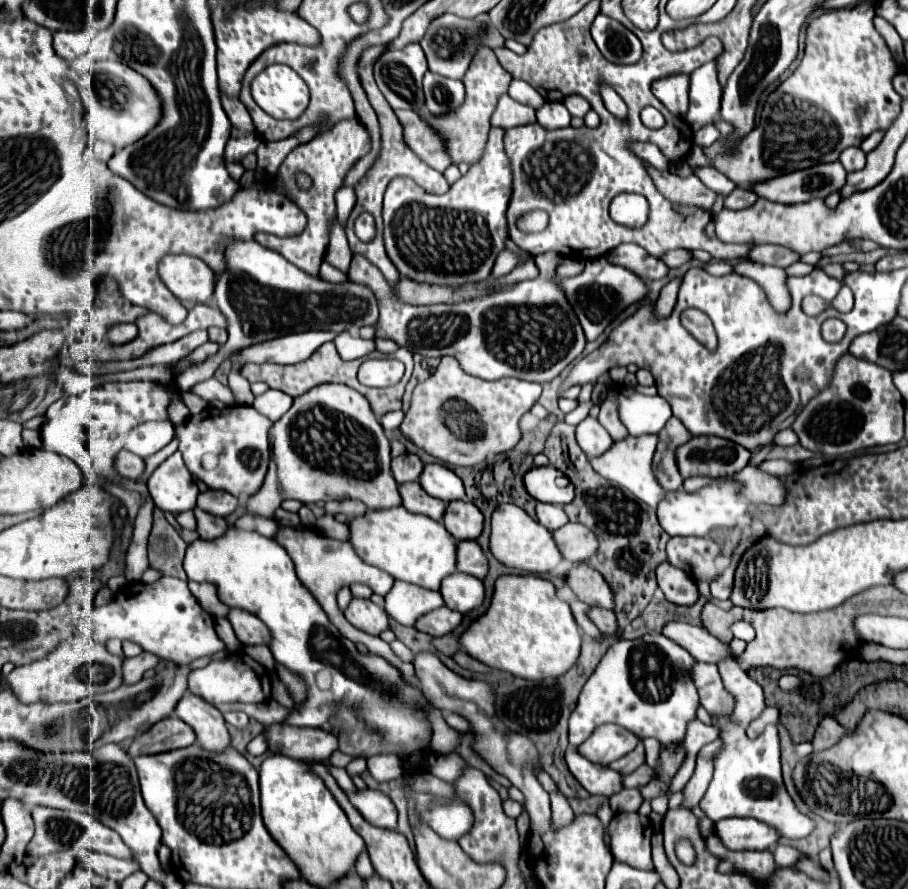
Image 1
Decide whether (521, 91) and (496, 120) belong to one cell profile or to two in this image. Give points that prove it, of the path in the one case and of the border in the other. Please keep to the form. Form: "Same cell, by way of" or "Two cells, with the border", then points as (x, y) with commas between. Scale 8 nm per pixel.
Two cells, with the border (508, 93), (511, 98), (514, 98), (521, 104), (530, 106), (533, 112), (535, 112)

